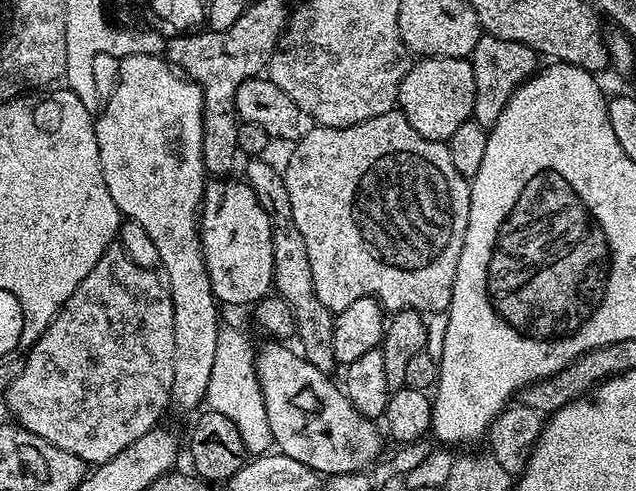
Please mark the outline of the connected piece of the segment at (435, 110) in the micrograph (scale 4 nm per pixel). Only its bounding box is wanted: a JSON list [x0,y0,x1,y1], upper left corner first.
[397,57,475,143]

